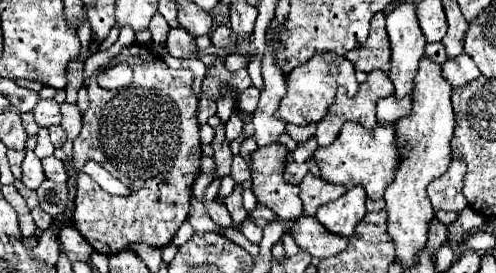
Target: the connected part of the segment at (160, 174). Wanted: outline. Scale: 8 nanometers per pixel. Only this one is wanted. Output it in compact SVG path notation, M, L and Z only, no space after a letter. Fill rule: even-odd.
M130 45L124 47L118 59L126 59L134 71L134 79L128 87L120 91L104 91L98 87L96 77L86 81L88 91L88 109L82 115L84 127L80 135L74 139L74 163L80 169L76 177L76 211L74 225L84 235L84 239L94 247L94 251L102 255L114 255L128 245L146 243L150 247L166 247L176 235L178 227L186 221L190 211L192 185L200 173L200 125L196 119L198 113L198 97L192 91L194 73L190 69L170 69L156 53L152 53L146 45ZM88 161L100 163L110 175L134 187L134 195L130 197L114 197L102 187L82 173L82 167Z

